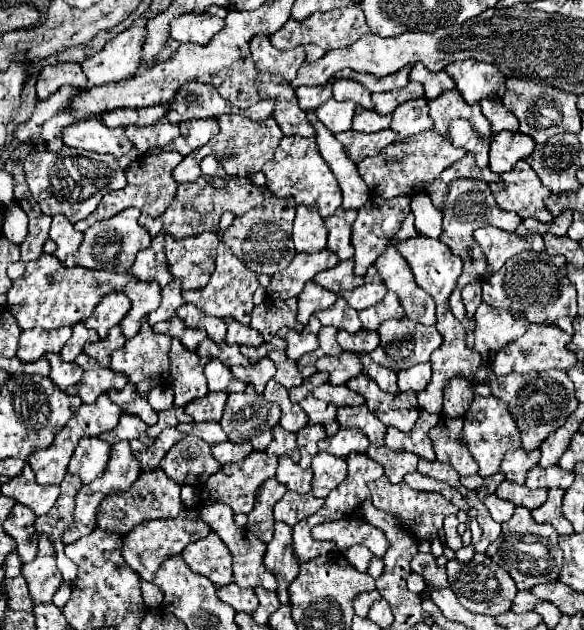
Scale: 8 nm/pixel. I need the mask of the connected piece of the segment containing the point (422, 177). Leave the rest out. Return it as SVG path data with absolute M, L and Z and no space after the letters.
M435 130L421 132L419 136L407 136L407 140L389 144L379 152L377 156L365 158L357 164L359 176L369 186L371 194L383 196L383 198L395 198L395 196L415 196L421 192L427 192L427 188L433 184L439 174L449 168L453 162L461 160L467 152L463 148L455 148L445 136L439 136Z

